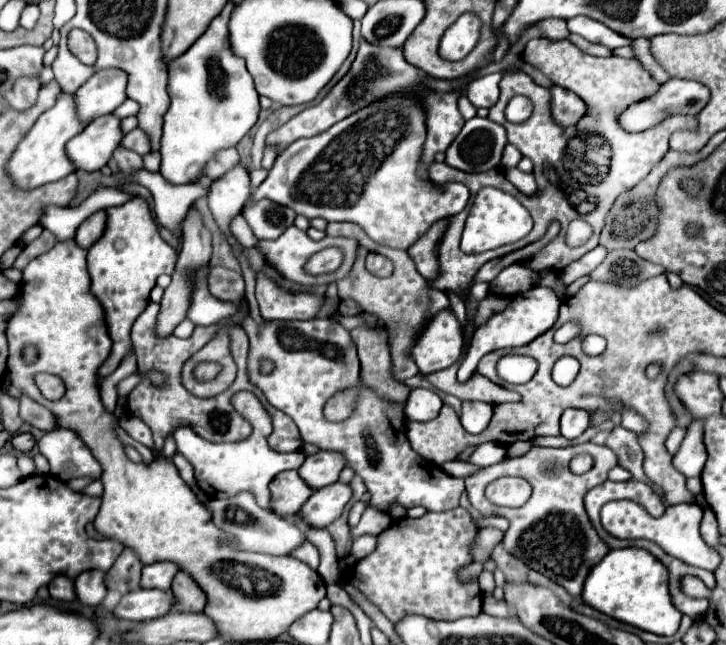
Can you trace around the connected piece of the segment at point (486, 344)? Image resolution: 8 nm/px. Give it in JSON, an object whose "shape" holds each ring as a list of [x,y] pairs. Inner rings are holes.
{"shape":[[[532,287],[526,293],[514,297],[514,301],[510,303],[508,309],[504,309],[502,313],[496,313],[494,317],[490,317],[490,321],[486,325],[482,325],[482,327],[478,327],[474,331],[472,347],[468,349],[468,353],[462,359],[462,365],[458,369],[458,381],[460,383],[468,381],[472,377],[470,373],[476,371],[478,361],[486,353],[490,353],[494,349],[502,349],[502,347],[522,347],[522,345],[528,345],[530,341],[534,341],[538,335],[546,333],[556,323],[556,319],[558,319],[560,303],[562,301],[552,291],[548,291],[544,287]]]}

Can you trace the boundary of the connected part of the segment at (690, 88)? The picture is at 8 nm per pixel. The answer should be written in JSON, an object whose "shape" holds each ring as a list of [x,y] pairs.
{"shape":[[[670,79],[660,91],[648,101],[630,105],[622,115],[620,123],[628,131],[644,131],[670,115],[696,115],[708,103],[708,87],[698,81]]]}

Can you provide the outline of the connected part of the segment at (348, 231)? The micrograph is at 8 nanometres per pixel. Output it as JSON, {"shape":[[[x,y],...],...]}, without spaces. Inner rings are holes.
{"shape":[[[328,223],[326,233],[332,235],[332,237],[350,237],[350,239],[356,239],[360,245],[366,247],[358,247],[356,260],[349,275],[336,282],[338,292],[342,295],[342,299],[354,299],[365,312],[374,313],[386,325],[390,325],[390,329],[392,329],[390,351],[392,351],[392,361],[394,361],[394,377],[398,381],[406,381],[406,379],[418,375],[416,363],[410,357],[412,343],[418,339],[418,331],[422,329],[422,325],[428,319],[428,315],[433,317],[435,314],[440,313],[440,311],[450,308],[449,298],[446,297],[446,293],[440,293],[440,291],[434,291],[434,289],[428,287],[428,283],[424,281],[424,277],[420,277],[420,273],[416,271],[414,261],[408,259],[406,251],[390,249],[390,247],[384,247],[384,245],[372,241],[364,233],[362,227],[358,227],[354,223]],[[367,249],[376,251],[376,253],[382,253],[388,259],[392,259],[392,263],[394,263],[392,277],[380,279],[380,277],[369,275],[369,272],[365,270],[365,259],[369,253]]]}

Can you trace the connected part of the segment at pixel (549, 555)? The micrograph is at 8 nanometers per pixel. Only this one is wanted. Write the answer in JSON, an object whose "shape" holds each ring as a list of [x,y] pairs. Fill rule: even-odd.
{"shape":[[[578,443],[570,447],[532,447],[522,457],[504,457],[500,463],[480,469],[478,473],[466,477],[466,491],[470,497],[472,507],[476,507],[482,515],[500,515],[510,521],[510,529],[504,535],[504,547],[508,553],[520,557],[528,567],[552,577],[558,585],[564,585],[568,593],[574,597],[582,593],[584,579],[590,569],[604,559],[610,551],[608,545],[598,537],[596,529],[592,527],[586,509],[584,509],[584,495],[594,489],[596,485],[608,479],[608,471],[618,465],[618,457],[606,445],[596,443]],[[576,455],[590,455],[594,459],[594,467],[584,475],[574,475],[570,471],[570,459]],[[516,475],[528,479],[534,487],[534,495],[530,501],[520,509],[510,507],[496,507],[484,497],[484,487],[498,477]]]}

